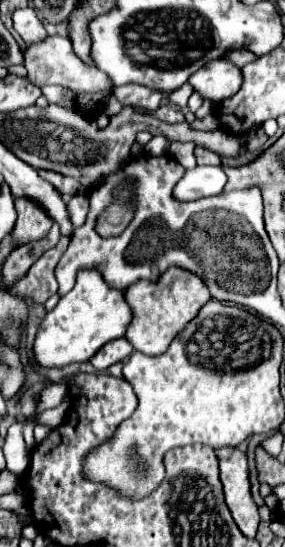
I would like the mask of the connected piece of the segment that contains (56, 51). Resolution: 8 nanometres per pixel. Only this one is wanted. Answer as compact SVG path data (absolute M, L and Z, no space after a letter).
M46 36L44 40L36 44L26 44L24 68L28 72L30 82L34 82L36 86L53 84L62 86L62 88L70 88L70 90L80 90L80 92L100 92L100 90L112 92L114 88L112 82L106 78L106 74L102 74L98 68L84 66L84 62L74 54L70 40L60 38L60 36Z

